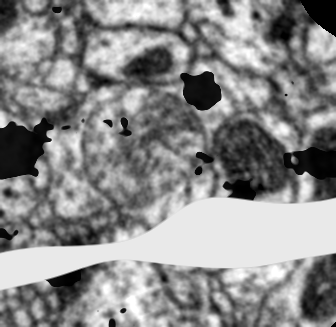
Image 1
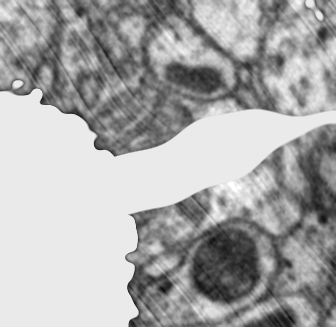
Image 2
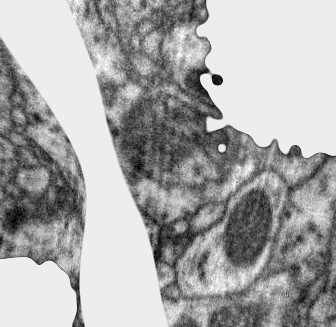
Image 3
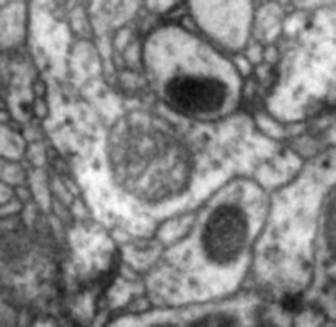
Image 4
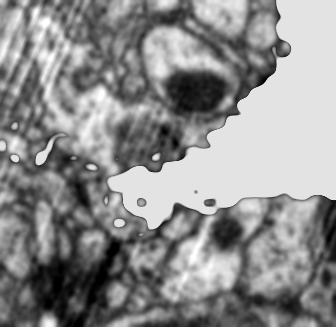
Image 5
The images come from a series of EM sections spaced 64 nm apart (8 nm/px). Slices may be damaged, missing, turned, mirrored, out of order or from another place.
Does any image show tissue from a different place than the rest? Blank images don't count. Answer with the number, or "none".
none

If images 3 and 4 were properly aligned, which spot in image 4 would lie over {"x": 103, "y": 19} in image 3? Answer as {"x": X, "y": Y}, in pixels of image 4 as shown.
{"x": 78, "y": 30}

